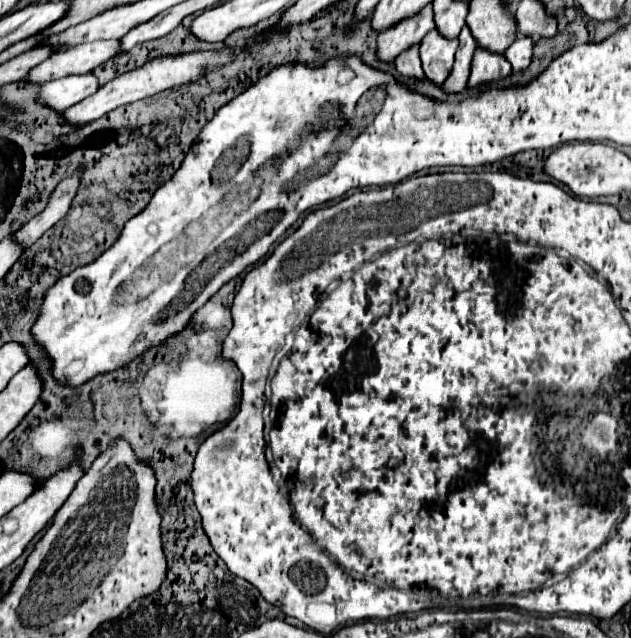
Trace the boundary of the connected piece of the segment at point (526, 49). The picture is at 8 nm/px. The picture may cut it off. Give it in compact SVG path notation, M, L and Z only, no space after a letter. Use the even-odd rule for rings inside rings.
M518 35L518 39L506 49L504 57L512 63L514 71L526 69L532 59L532 39L528 35Z

